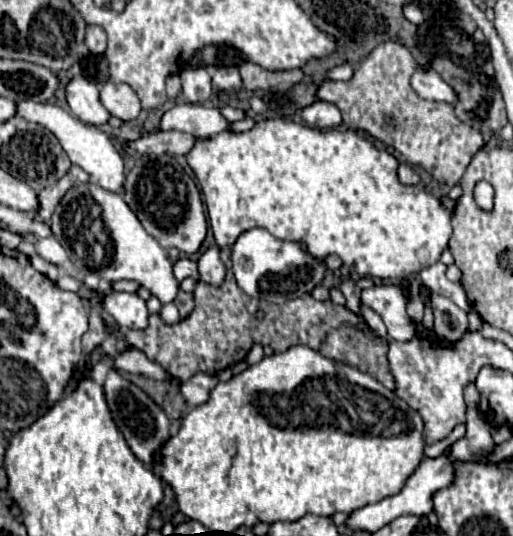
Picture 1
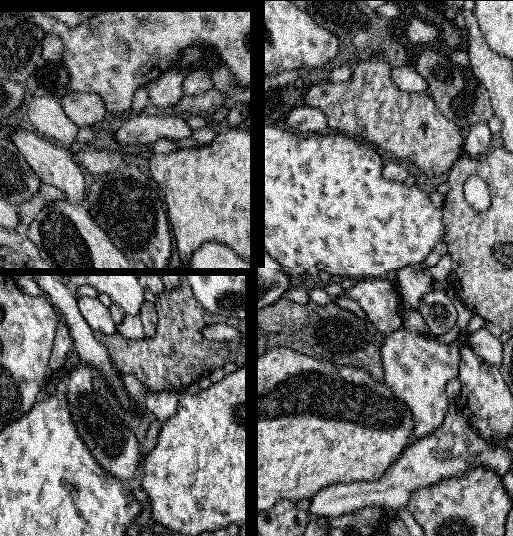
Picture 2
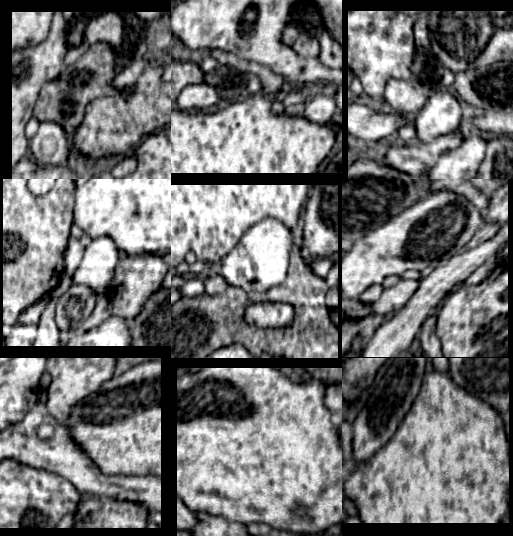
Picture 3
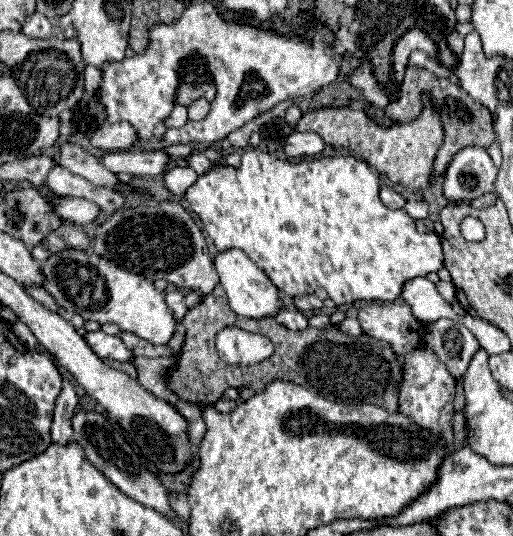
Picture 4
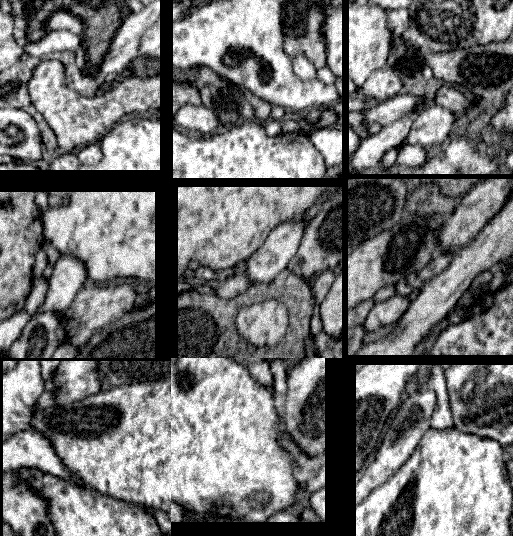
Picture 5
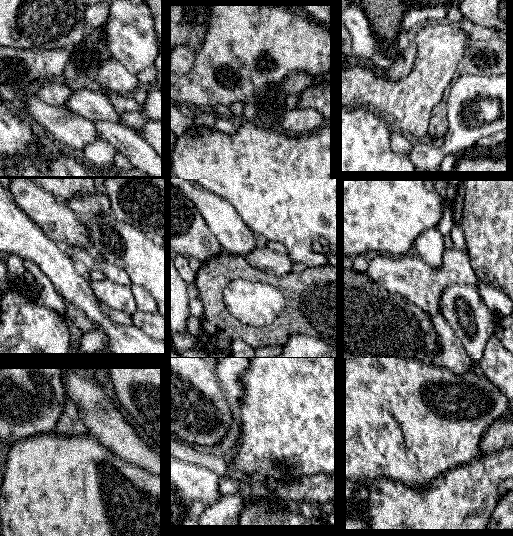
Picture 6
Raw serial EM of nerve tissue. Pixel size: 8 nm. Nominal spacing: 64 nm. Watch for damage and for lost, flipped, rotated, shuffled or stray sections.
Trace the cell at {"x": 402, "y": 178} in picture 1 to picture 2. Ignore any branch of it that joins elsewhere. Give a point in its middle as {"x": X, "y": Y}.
{"x": 394, "y": 173}

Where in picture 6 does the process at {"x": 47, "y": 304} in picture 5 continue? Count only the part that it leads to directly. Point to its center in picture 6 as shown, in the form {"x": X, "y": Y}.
{"x": 429, "y": 248}

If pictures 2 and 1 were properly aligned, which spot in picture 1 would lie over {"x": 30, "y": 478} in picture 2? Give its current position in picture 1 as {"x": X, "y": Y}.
{"x": 66, "y": 469}

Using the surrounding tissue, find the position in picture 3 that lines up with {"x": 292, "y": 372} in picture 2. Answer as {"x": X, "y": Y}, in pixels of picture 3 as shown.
{"x": 228, "y": 377}

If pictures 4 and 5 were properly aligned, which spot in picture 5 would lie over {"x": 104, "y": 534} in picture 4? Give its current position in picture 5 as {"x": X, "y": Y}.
{"x": 413, "y": 512}

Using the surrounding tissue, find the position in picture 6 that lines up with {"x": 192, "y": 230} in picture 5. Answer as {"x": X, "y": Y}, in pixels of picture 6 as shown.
{"x": 320, "y": 209}

